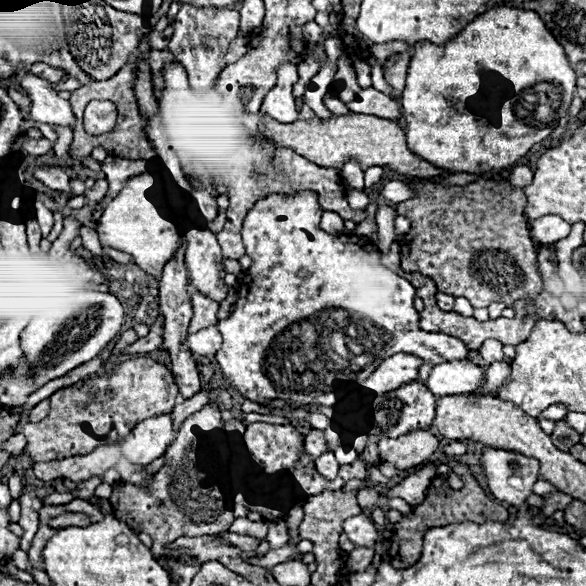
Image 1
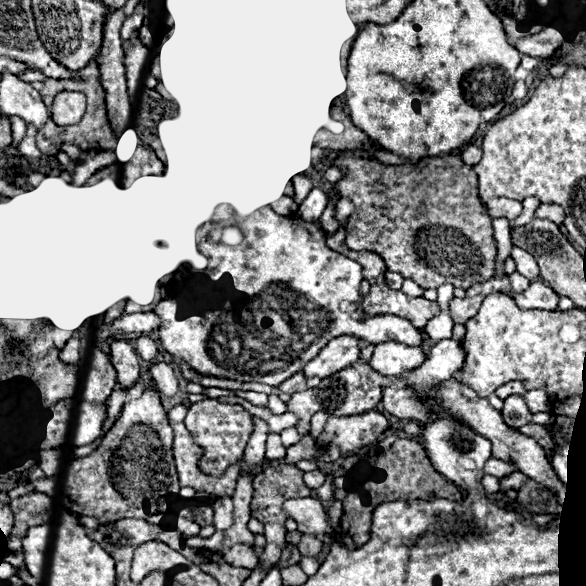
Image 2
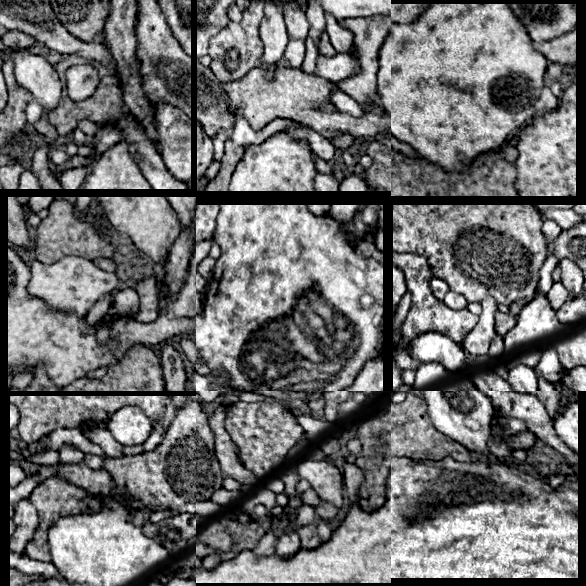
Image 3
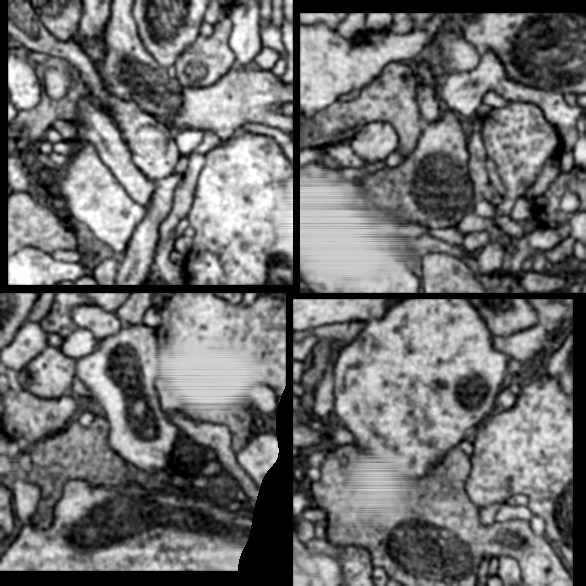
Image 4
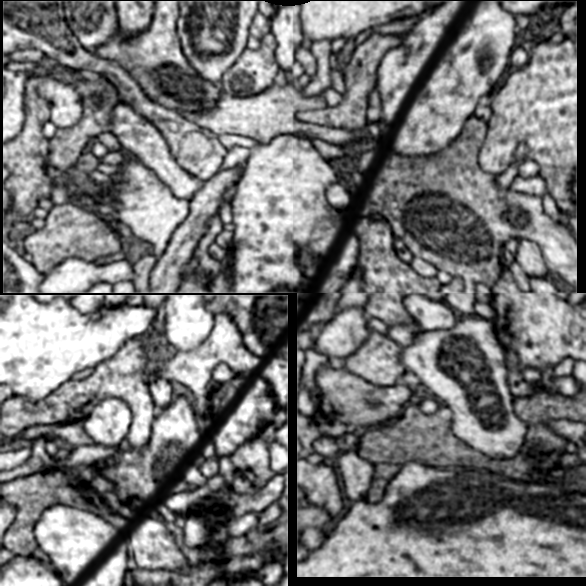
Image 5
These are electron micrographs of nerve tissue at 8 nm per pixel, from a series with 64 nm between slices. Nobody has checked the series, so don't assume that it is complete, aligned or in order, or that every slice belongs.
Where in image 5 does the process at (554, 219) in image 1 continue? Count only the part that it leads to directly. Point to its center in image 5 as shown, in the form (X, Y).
(538, 186)

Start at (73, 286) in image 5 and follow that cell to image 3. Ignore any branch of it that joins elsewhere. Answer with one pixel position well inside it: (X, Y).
(72, 285)

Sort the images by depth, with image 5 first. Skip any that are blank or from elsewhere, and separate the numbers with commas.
5, 4, 3, 2, 1

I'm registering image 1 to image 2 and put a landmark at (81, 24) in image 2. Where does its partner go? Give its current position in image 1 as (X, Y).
(113, 33)

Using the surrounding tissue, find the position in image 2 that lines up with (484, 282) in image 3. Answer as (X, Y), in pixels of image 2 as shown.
(441, 272)

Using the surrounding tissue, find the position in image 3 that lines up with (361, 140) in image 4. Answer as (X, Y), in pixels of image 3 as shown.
(114, 424)

